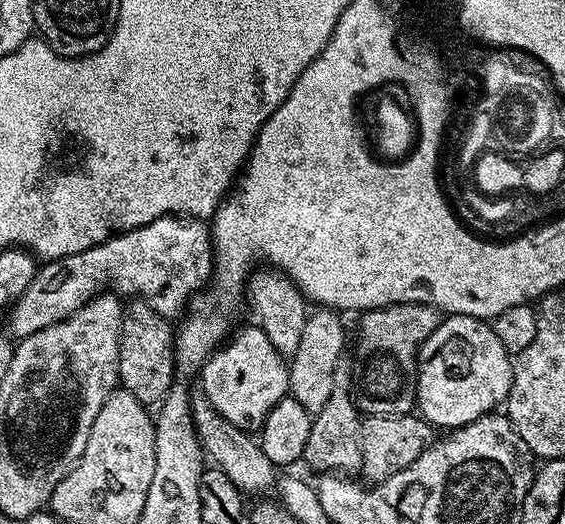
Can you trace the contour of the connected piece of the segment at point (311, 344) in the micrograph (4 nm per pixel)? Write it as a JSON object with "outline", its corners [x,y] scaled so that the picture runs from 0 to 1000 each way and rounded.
{"outline":[[[561,588],[542,605],[536,618],[536,641],[529,664],[515,677],[512,700],[512,752],[549,794],[561,790],[586,756],[593,740],[593,718],[600,712],[596,698],[604,691],[604,674],[611,668],[611,622],[604,616],[605,601],[588,588]]]}

